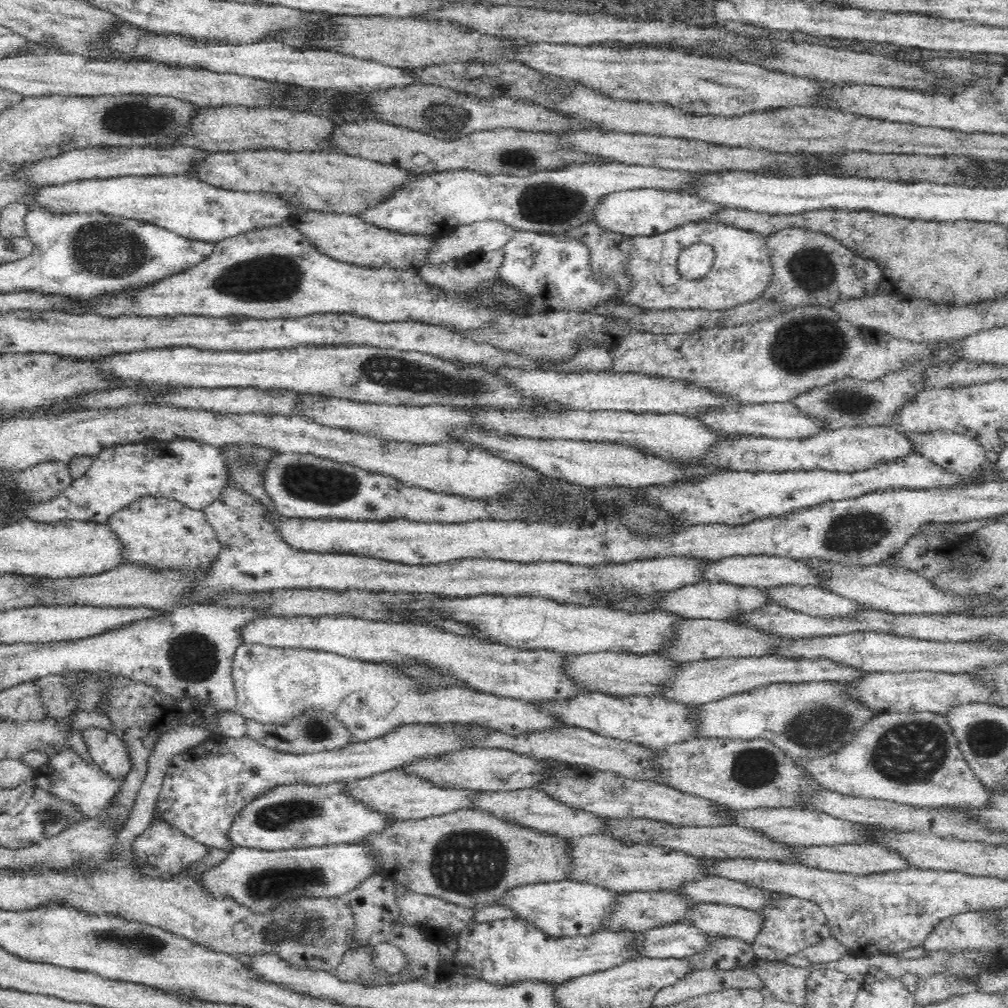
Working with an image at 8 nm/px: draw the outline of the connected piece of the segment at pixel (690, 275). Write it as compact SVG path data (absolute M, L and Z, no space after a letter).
M697 243L680 252L677 258L678 272L684 280L695 281L710 272L714 258L714 247Z

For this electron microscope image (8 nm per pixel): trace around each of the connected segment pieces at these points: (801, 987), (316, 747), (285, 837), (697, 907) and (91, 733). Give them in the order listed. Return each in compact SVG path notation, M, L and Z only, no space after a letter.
M756 959L738 966L739 970L757 972L772 995L784 1002L797 1003L805 1006L806 980L812 968L794 966L782 961Z
M318 708L304 711L302 715L292 716L290 720L282 723L266 723L245 719L246 736L253 738L271 750L292 754L312 754L322 751L344 749L352 744L353 731L345 722L338 719L334 712Z
M344 783L332 785L278 785L246 805L227 831L233 848L288 850L358 843L364 834L382 830L397 818L382 816L342 793Z
M695 903L682 921L712 937L732 937L752 945L760 930L758 911L712 903Z
M88 727L84 735L82 739L98 768L111 774L112 778L122 778L130 772L130 757L126 747L114 733L98 727Z

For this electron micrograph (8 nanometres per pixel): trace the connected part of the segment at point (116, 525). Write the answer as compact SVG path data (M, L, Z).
M143 495L115 511L107 523L122 543L122 563L151 573L181 574L183 578L208 574L224 549L205 510L188 507L176 499Z

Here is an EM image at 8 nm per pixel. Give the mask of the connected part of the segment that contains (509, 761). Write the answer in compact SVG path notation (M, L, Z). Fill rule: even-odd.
M462 748L450 750L446 754L423 755L422 758L404 762L396 766L398 772L406 776L422 777L440 789L464 789L469 791L494 792L496 790L518 790L531 788L542 779L542 761L534 757L510 752L508 749Z

